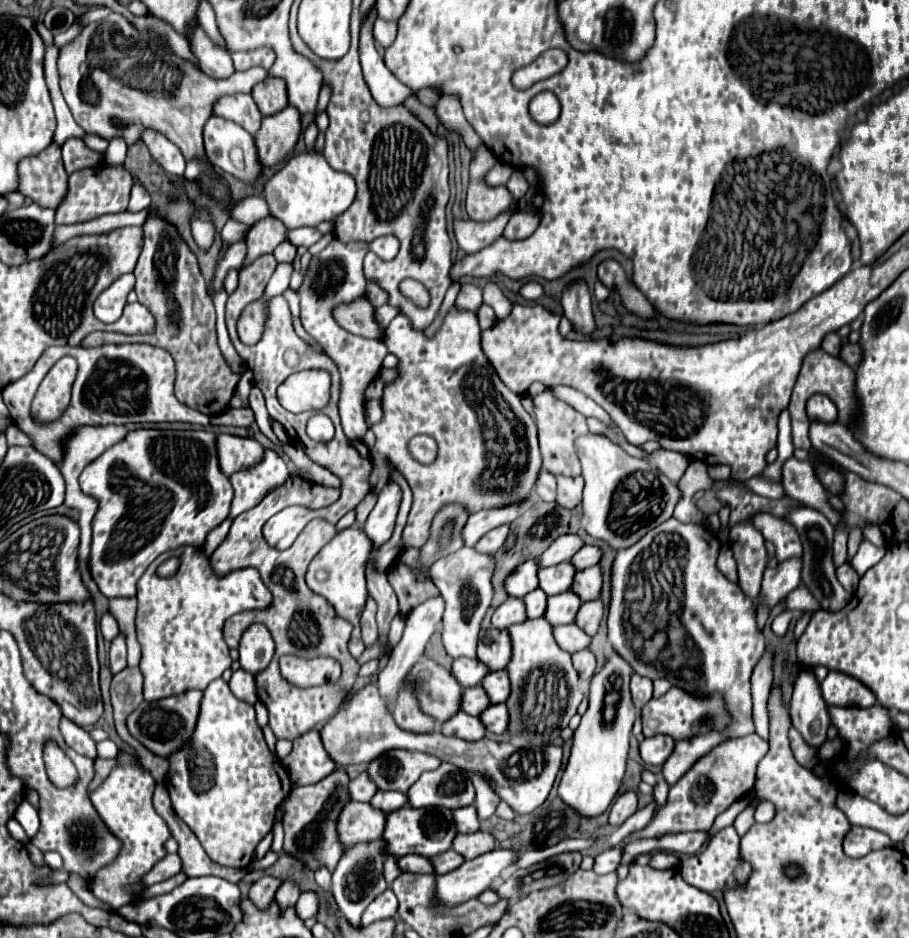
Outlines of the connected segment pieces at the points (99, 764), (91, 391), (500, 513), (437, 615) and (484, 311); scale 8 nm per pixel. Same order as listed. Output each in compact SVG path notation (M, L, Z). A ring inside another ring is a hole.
M97 758L95 760L95 778L89 784L89 792L93 792L109 776L109 770L113 770L113 766L117 766L115 758L113 760L105 760L105 758Z
M105 344L105 346L97 346L97 348L71 348L71 346L51 346L49 350L45 350L45 354L37 360L37 364L33 366L33 370L29 374L25 374L23 378L19 378L17 382L5 386L3 396L7 396L9 402L5 402L11 410L15 410L15 424L19 426L21 432L25 432L31 438L31 446L35 450L39 450L41 454L47 454L49 460L53 460L55 464L59 464L63 460L65 454L65 442L69 438L69 434L73 434L77 428L81 426L105 426L105 424L145 424L145 422L189 422L189 424L199 424L199 426L207 426L207 416L191 410L187 406L183 406L181 402L177 402L175 398L175 390L173 390L173 382L175 382L175 362L173 358L167 354L167 350L163 348L155 348L149 344ZM63 356L73 356L79 362L79 374L77 374L77 386L73 388L73 400L69 404L69 408L65 410L65 414L51 424L37 424L31 418L31 400L41 384L41 380L45 378L45 374L51 370L51 366L63 358ZM13 396L17 396L17 404L13 404Z
M527 502L523 504L513 504L505 508L493 508L493 510L481 510L477 514L471 514L467 518L467 524L463 526L463 542L465 546L475 546L475 542L487 534L489 530L501 526L501 524L511 524L523 510L527 508Z
M437 596L437 598L429 598L427 602L415 606L409 614L407 614L407 626L405 626L405 632L403 632L403 638L401 642L393 648L391 652L391 658L389 658L389 664L387 668L379 674L379 680L377 680L377 686L379 686L379 692L381 692L381 698L387 702L387 706L391 706L397 698L397 692L401 688L401 682L405 678L405 674L411 670L411 666L423 656L423 650L425 650L425 644L429 642L431 634L437 630L437 624L441 622L441 616L443 616L443 598Z
M483 304L483 306L479 308L477 316L479 316L481 330L487 330L487 328L489 328L489 326L493 326L493 322L497 320L497 318L495 318L495 312L493 312L493 308L491 308L491 306L487 306L487 304Z

